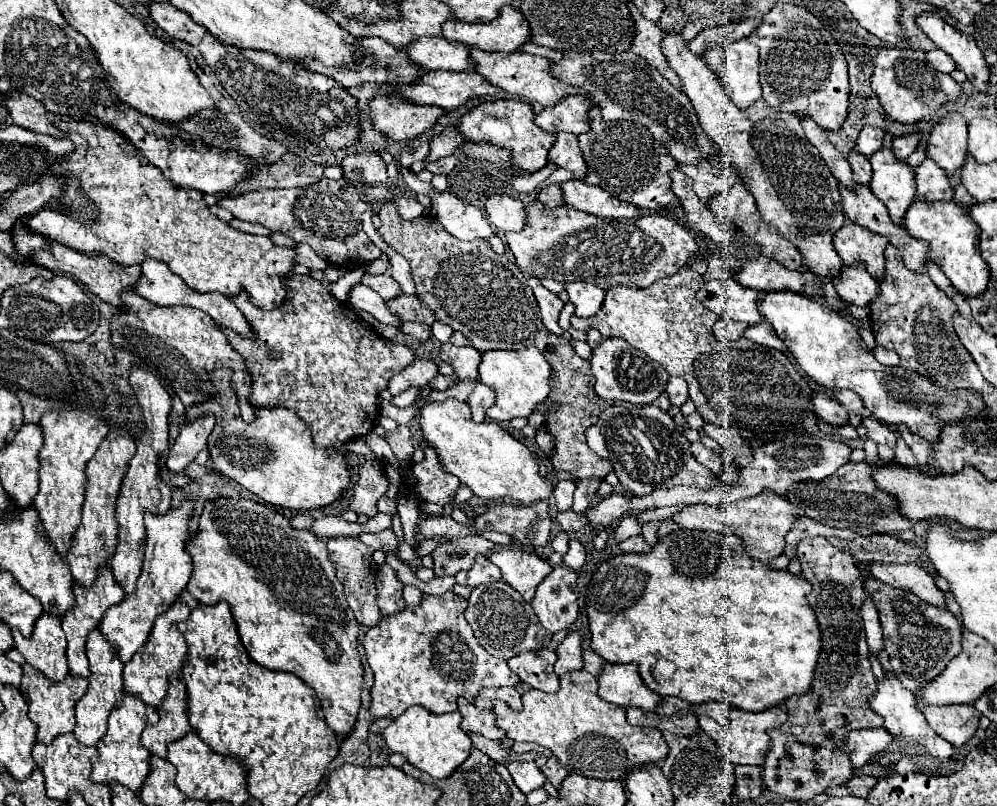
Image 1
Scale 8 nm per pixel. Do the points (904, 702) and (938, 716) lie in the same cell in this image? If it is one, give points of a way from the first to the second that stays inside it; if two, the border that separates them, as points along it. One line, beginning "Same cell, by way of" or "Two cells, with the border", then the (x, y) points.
Two cells, with the border (916, 697), (917, 706), (919, 706), (919, 710), (926, 717), (930, 727), (955, 748)

